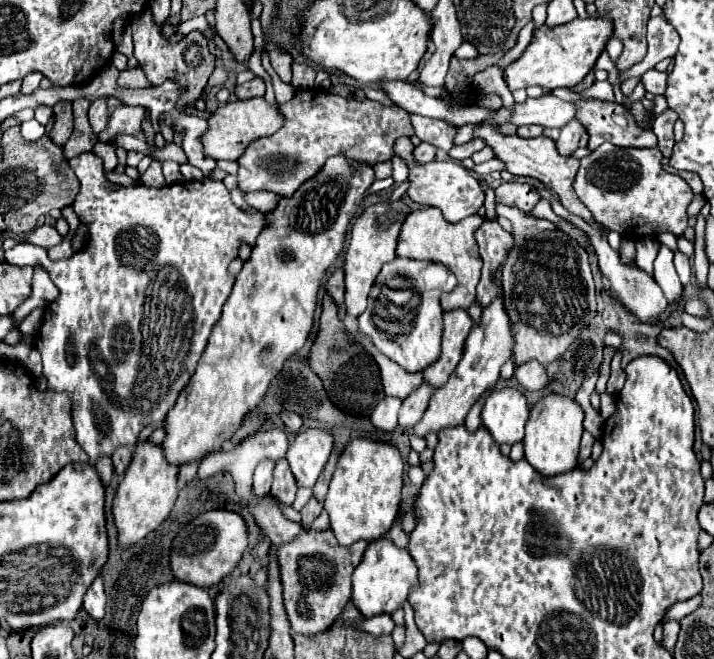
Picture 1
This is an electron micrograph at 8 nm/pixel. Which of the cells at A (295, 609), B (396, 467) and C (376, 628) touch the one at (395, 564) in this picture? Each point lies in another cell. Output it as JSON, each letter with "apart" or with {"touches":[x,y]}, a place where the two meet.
{"A":{"touches":[354,570]},"B":{"touches":[376,538]},"C":{"touches":[377,615]}}

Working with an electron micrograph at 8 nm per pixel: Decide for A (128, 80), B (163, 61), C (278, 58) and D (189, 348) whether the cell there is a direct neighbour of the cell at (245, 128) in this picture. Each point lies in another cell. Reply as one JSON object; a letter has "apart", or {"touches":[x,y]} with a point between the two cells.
{"A":"apart","B":"apart","C":"apart","D":{"touches":[202,144]}}

